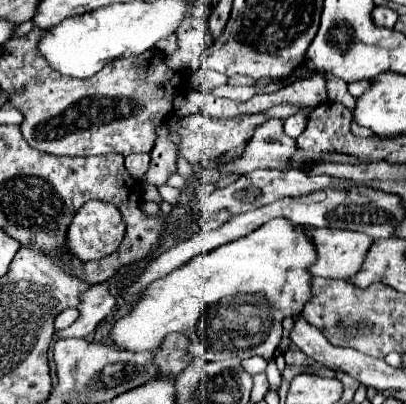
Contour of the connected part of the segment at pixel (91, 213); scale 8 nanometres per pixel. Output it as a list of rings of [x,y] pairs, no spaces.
[[[89,201],[73,215],[73,219],[67,227],[65,249],[75,259],[87,263],[93,259],[107,257],[113,251],[117,251],[123,235],[125,235],[125,223],[121,221],[121,213],[117,211],[117,207],[111,203],[103,203],[103,201]]]

